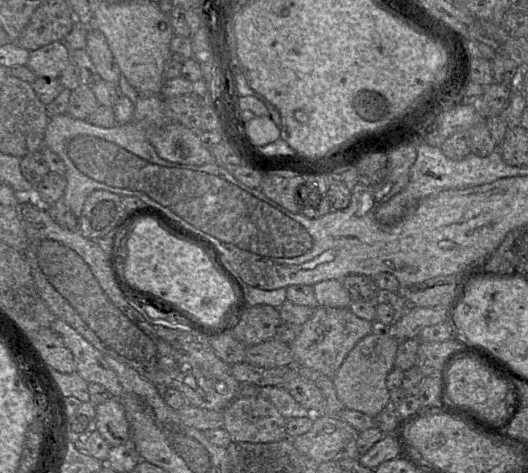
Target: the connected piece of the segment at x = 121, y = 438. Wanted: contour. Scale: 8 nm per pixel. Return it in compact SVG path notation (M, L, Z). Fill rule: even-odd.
M110 397L95 406L96 430L110 444L118 446L129 439L129 423L118 399Z

